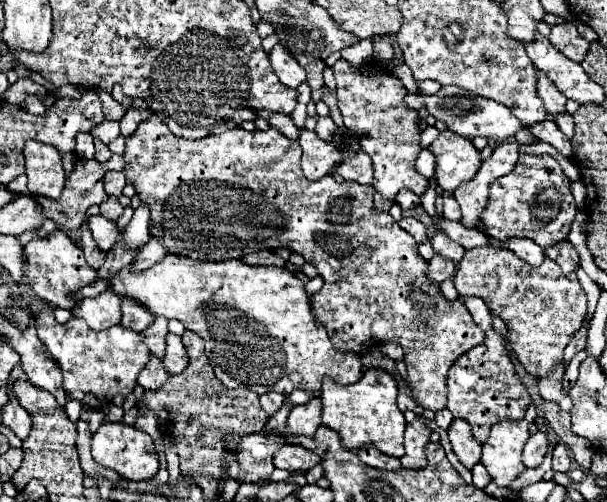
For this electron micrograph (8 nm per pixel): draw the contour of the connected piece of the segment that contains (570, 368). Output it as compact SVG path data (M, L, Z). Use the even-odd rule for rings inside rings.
M583 349L583 351L579 351L579 353L571 359L571 363L567 365L567 369L565 369L565 377L563 377L563 391L569 391L569 389L575 385L579 365L581 365L581 361L583 361L585 357L587 357L587 351Z

